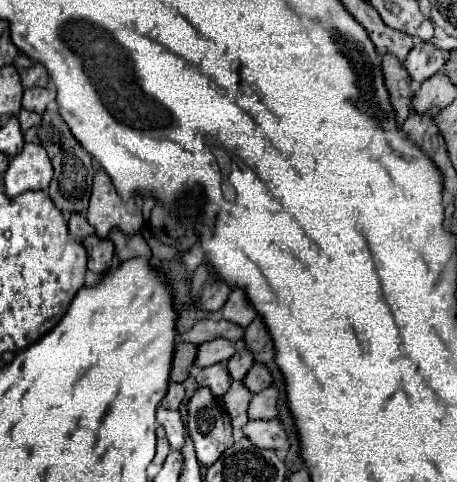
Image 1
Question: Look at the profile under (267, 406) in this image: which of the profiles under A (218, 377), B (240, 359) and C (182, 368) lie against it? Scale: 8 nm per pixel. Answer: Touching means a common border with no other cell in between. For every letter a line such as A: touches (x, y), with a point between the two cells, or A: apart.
A: apart
B: apart
C: apart

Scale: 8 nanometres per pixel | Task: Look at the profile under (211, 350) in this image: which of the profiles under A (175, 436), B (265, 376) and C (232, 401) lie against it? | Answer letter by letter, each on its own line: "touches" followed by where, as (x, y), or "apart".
A: apart
B: apart
C: apart

